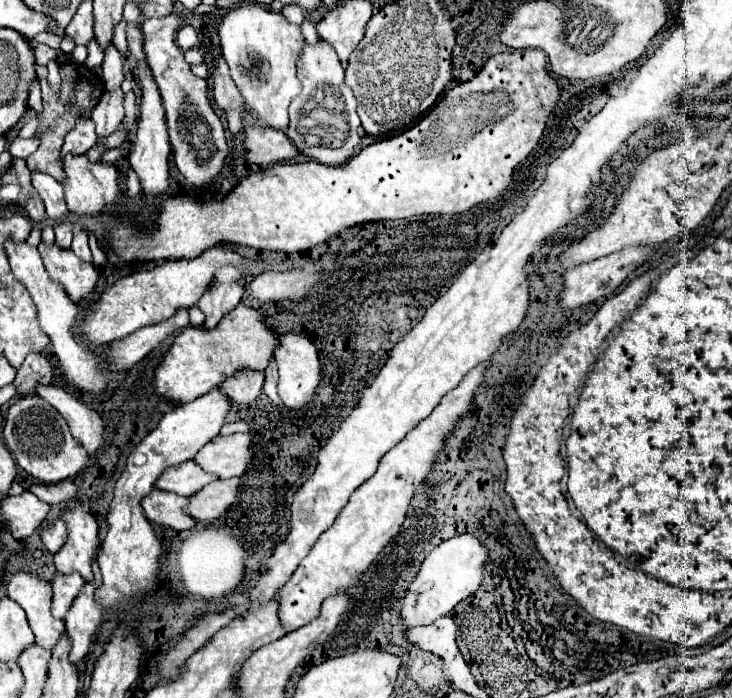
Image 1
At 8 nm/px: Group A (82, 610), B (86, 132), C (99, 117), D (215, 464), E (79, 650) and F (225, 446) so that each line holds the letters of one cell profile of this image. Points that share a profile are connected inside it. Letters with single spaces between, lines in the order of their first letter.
A E
B
C
D F

